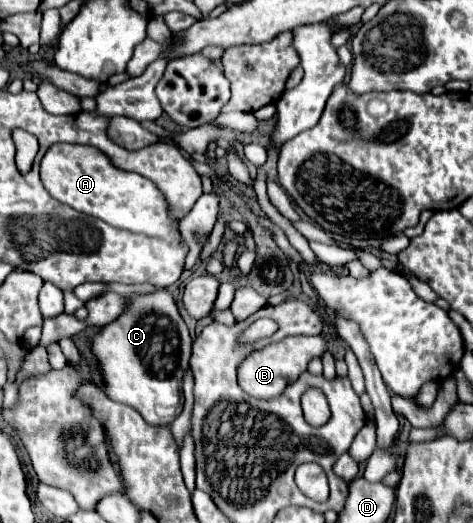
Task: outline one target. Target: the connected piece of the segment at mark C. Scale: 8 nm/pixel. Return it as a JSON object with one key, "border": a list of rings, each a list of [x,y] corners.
{"border":[[[168,289],[130,297],[126,311],[92,337],[92,355],[98,361],[104,393],[134,407],[146,423],[168,425],[184,405],[182,379],[188,369],[192,339]]]}

